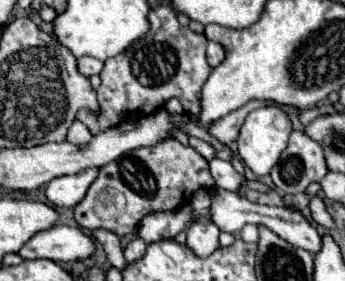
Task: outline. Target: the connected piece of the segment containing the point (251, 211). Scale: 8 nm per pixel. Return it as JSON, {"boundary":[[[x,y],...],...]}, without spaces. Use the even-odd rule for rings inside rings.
{"boundary":[[[213,187],[211,189],[211,207],[209,207],[209,217],[211,221],[221,229],[221,231],[227,231],[231,235],[239,235],[239,231],[245,227],[245,225],[261,225],[261,227],[267,227],[271,229],[275,235],[279,235],[281,239],[285,239],[287,243],[295,245],[295,247],[301,247],[301,249],[307,249],[309,253],[319,253],[321,251],[321,237],[317,233],[315,227],[311,227],[311,223],[297,211],[297,209],[291,209],[291,207],[267,207],[267,205],[257,205],[257,203],[251,203],[243,197],[239,197],[237,193],[231,193],[231,191],[223,191],[219,187]]]}

